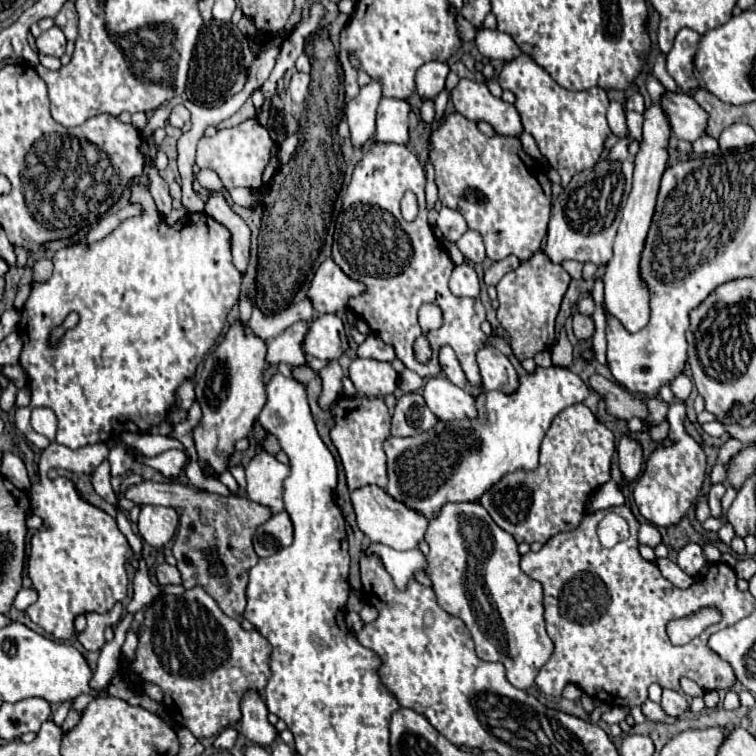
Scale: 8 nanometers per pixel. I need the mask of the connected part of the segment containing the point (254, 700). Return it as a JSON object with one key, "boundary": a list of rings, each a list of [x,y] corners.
{"boundary":[[[245,690],[241,698],[241,734],[261,746],[277,738],[277,730],[267,722],[267,706],[257,690]]]}

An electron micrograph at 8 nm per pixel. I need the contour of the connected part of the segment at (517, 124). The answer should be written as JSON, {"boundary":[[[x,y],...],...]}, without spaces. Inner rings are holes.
{"boundary":[[[463,78],[451,90],[451,100],[459,114],[465,114],[465,118],[473,122],[489,122],[499,136],[521,136],[523,132],[523,122],[517,108],[491,96],[485,84]]]}

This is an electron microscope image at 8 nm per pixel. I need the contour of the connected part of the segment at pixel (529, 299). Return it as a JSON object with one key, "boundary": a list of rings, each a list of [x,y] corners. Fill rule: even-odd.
{"boundary":[[[529,260],[501,278],[501,282],[497,284],[499,294],[497,320],[505,328],[511,340],[509,346],[517,356],[517,360],[533,358],[537,352],[551,348],[551,344],[555,342],[555,318],[569,282],[571,278],[561,264],[529,262]]]}

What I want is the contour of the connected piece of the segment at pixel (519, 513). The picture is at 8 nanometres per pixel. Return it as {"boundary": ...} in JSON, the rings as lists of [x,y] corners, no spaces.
{"boundary":[[[573,404],[565,410],[561,410],[555,420],[551,422],[543,444],[541,444],[541,456],[539,466],[535,470],[515,470],[505,474],[499,482],[495,482],[487,492],[481,496],[481,506],[489,512],[489,516],[495,520],[499,528],[509,532],[517,542],[547,542],[553,534],[575,530],[585,516],[587,502],[593,496],[593,492],[609,482],[609,466],[611,458],[616,450],[615,436],[613,432],[601,424],[595,414],[585,404]]]}

